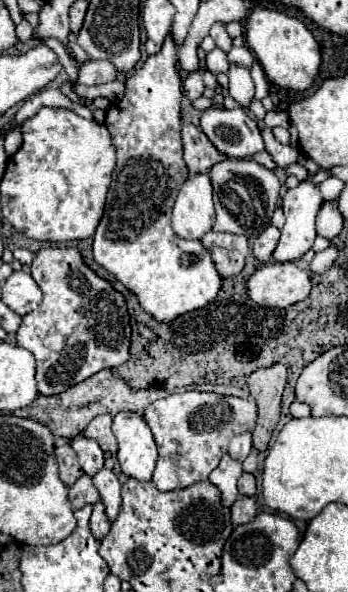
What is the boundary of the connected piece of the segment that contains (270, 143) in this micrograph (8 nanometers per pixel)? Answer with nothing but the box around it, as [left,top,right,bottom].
[263,128,299,168]

